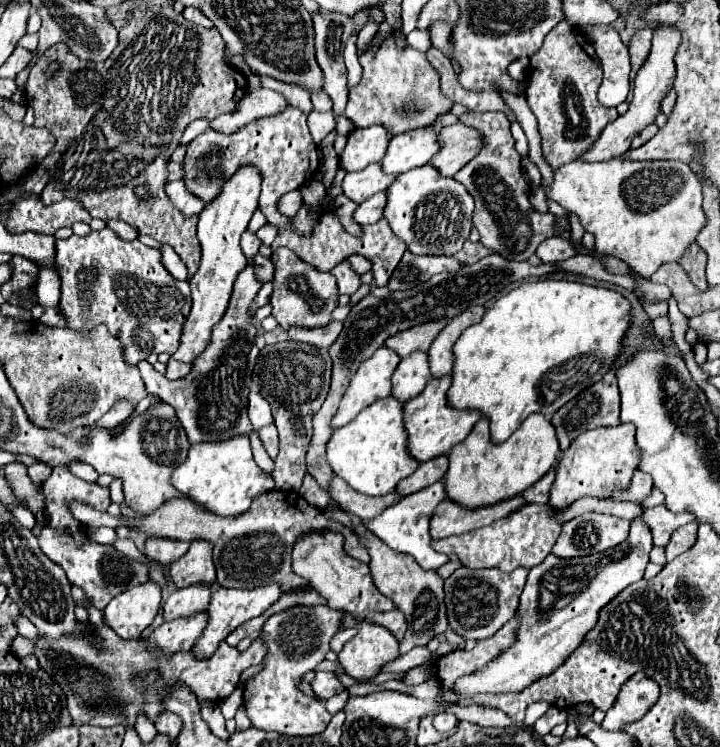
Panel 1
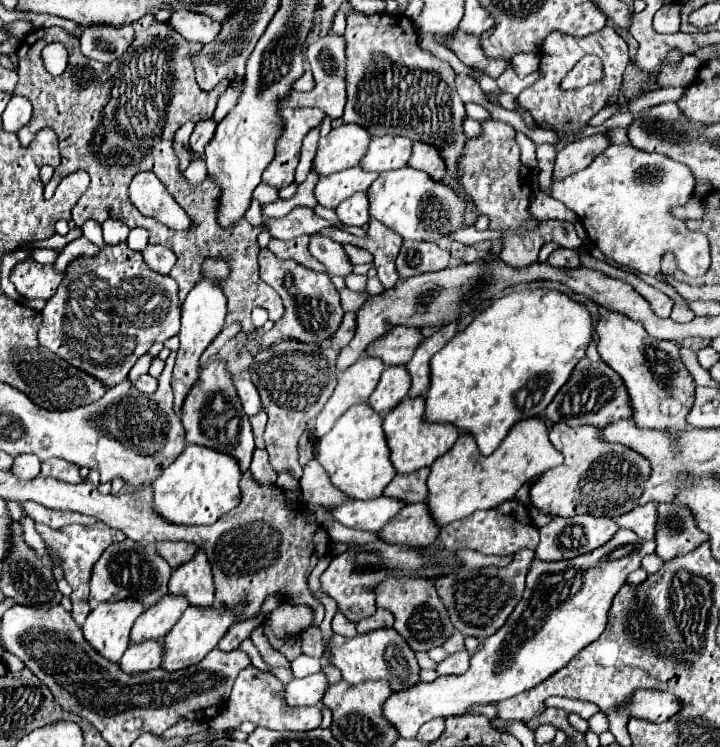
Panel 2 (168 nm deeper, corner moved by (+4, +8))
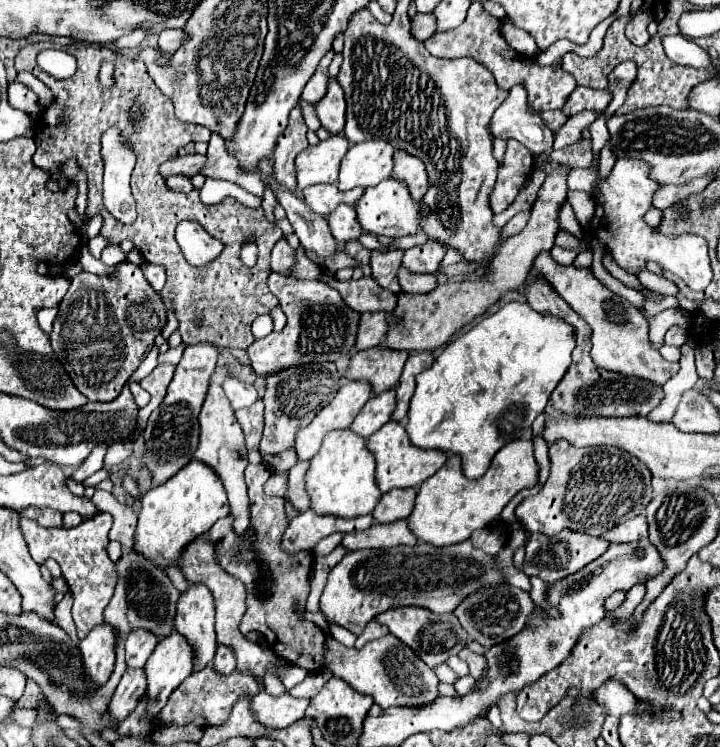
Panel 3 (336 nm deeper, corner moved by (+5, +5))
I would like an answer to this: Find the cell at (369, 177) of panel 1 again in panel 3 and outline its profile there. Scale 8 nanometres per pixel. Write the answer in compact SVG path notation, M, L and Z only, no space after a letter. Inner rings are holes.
M312 185L302 191L302 197L314 213L328 217L342 203L356 205L356 201L362 197L362 193L364 193L364 189L360 189L360 187L342 193L336 189L336 185Z

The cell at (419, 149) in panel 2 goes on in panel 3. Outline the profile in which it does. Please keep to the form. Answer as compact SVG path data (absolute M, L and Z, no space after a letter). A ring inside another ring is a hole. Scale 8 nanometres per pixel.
M404 151L394 153L394 173L390 177L406 183L406 187L410 189L410 195L416 201L422 199L424 193L428 191L428 175L426 175L422 161L418 161L416 157Z

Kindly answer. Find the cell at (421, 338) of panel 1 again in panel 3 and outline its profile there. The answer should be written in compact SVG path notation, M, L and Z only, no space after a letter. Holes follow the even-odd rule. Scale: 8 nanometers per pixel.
M384 347L364 349L352 355L344 377L368 381L372 385L372 391L378 395L398 385L406 359L408 359L406 351L392 351Z

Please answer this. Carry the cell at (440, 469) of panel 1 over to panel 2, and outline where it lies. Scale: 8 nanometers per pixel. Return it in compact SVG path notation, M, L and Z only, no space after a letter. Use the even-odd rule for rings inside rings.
M427 466L423 470L415 470L415 474L397 474L383 494L391 498L401 498L409 504L423 502L427 498L427 482L425 482L427 474L429 474Z

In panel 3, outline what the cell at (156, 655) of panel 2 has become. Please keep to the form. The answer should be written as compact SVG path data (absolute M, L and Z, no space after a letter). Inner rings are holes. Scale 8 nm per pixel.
M126 669L120 685L114 691L114 697L108 705L108 713L110 717L120 723L124 721L130 711L134 711L134 707L138 705L140 697L146 691L146 675L142 669Z

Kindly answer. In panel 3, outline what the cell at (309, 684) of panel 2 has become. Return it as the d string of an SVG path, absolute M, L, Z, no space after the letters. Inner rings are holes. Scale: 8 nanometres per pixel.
M258 693L250 699L250 709L254 719L268 729L284 729L294 721L304 717L308 699L294 699L288 693L272 697L268 693Z

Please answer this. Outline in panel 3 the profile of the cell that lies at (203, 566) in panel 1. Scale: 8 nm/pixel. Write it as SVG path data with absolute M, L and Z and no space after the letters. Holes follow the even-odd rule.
M190 585L186 593L182 593L178 601L178 611L176 611L176 631L190 643L194 651L194 671L204 669L212 665L214 655L216 655L216 631L214 631L214 599L212 593L204 585Z

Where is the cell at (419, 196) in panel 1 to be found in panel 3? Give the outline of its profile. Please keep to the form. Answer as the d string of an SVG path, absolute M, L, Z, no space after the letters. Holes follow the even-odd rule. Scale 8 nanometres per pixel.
M396 179L380 181L378 185L364 191L360 201L356 203L356 217L364 233L370 235L388 235L388 237L406 237L414 235L420 229L420 217L424 213L424 205L414 201L404 183Z

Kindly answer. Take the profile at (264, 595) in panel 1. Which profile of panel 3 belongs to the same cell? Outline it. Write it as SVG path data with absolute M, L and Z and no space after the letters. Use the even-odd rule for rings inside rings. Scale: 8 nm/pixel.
M180 633L162 639L144 665L146 673L146 719L154 719L170 693L192 673L194 653Z

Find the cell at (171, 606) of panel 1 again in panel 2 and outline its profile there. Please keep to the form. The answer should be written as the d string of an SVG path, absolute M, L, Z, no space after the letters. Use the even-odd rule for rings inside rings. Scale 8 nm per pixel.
M165 594L155 606L147 608L135 622L131 630L131 644L143 642L147 638L163 638L175 622L179 622L183 610L189 606L187 598L175 598L173 594Z

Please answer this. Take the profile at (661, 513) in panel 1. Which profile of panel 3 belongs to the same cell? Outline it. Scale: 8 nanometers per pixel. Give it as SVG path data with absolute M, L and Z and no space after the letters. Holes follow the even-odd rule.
M638 515L626 523L616 525L614 529L602 533L602 539L606 539L608 543L630 543L630 541L638 541L648 537L648 523L644 515Z

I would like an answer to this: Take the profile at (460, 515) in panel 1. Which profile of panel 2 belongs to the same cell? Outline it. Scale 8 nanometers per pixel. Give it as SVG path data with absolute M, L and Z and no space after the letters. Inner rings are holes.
M417 502L405 506L383 530L379 530L379 536L389 544L429 548L439 536L439 530L441 528L431 518L427 502Z

